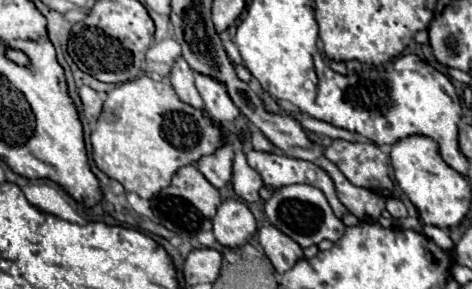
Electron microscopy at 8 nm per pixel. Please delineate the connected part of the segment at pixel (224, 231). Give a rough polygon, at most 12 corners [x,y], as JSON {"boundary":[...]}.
{"boundary":[[222,202],[212,224],[226,248],[248,244],[258,230],[244,202]]}

